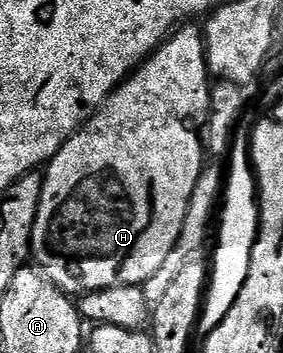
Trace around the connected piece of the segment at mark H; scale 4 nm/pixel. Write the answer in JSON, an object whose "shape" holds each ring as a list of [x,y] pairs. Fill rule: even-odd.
{"shape":[[[193,25],[178,26],[110,93],[103,106],[44,168],[31,255],[43,274],[70,297],[84,297],[90,291],[108,287],[144,285],[159,273],[181,236],[189,202],[203,170],[202,131],[210,113],[211,88],[202,28],[189,26]]]}

